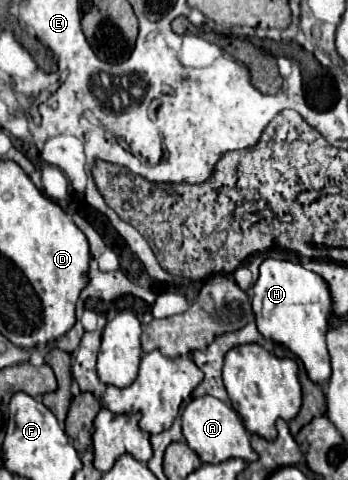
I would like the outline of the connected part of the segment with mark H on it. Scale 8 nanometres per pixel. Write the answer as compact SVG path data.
M275 258L263 260L259 272L259 280L253 286L253 312L259 332L291 350L303 362L313 382L327 382L331 364L325 334L331 316L331 294L325 280L301 264Z

